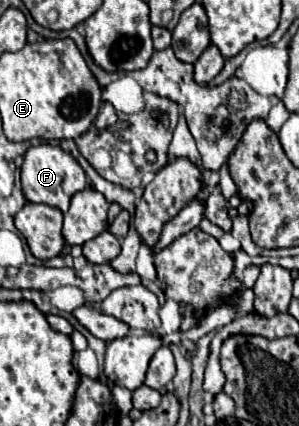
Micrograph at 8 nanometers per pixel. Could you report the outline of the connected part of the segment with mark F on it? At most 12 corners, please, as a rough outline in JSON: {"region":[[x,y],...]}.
{"region":[[48,143],[30,147],[24,197],[62,213],[88,187],[70,153]]}

